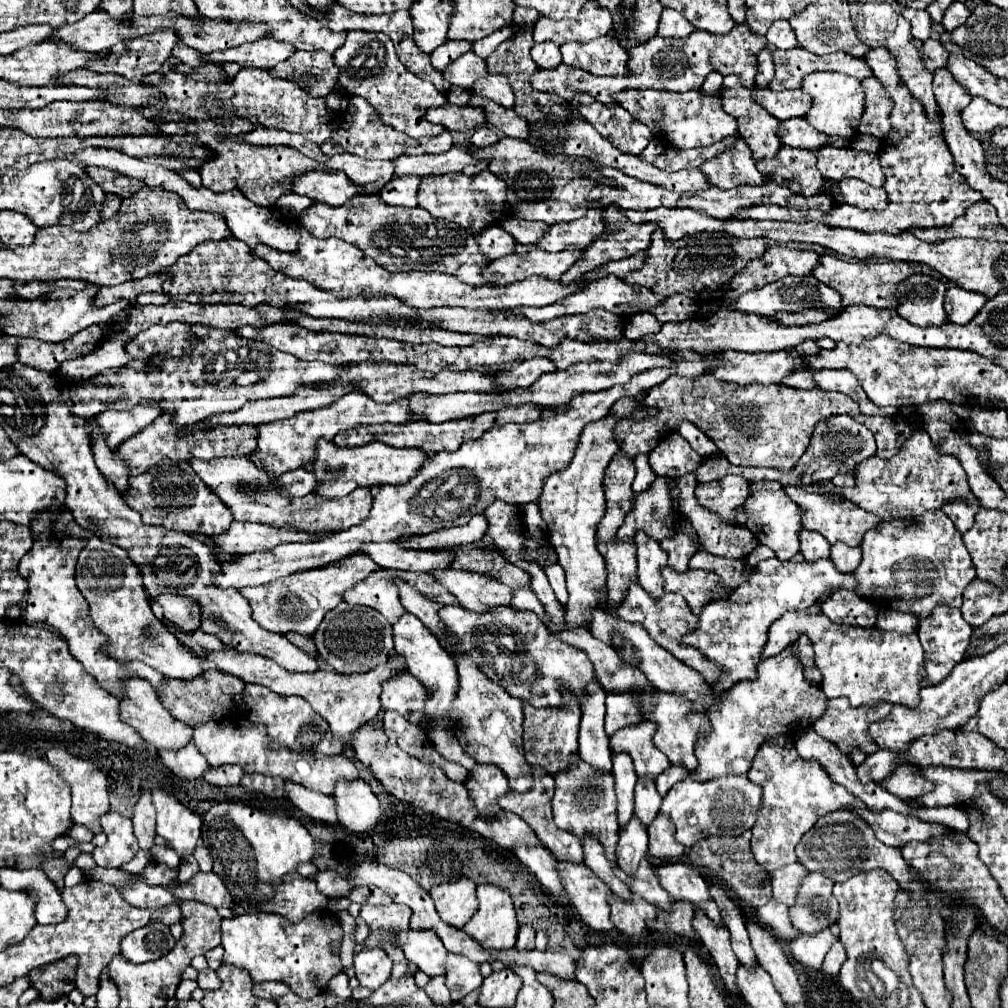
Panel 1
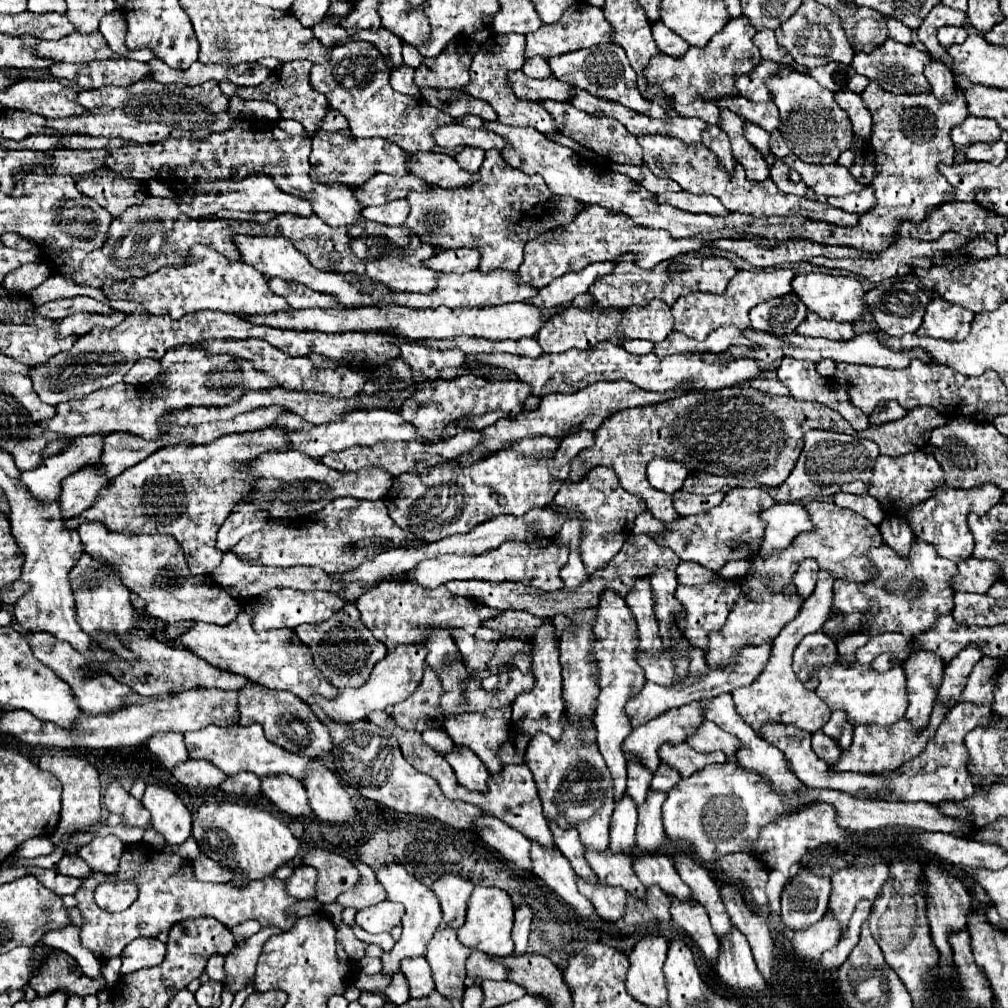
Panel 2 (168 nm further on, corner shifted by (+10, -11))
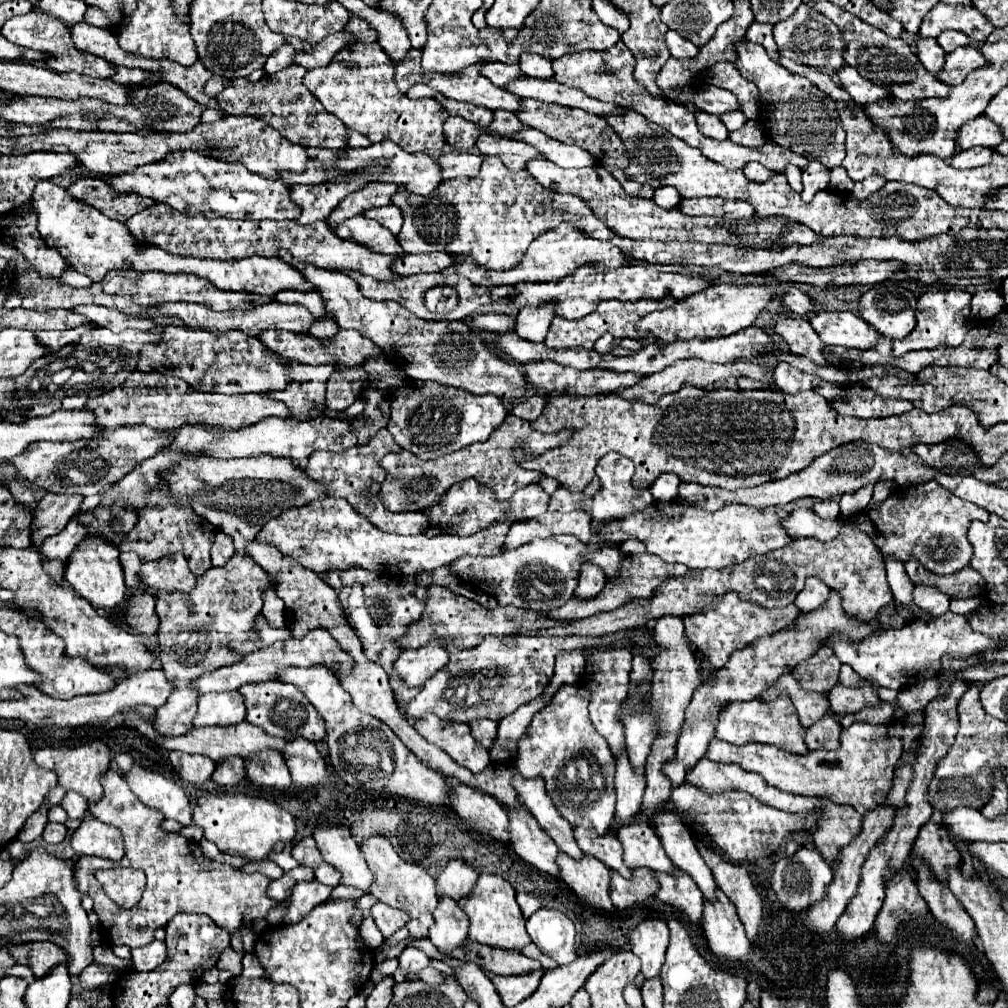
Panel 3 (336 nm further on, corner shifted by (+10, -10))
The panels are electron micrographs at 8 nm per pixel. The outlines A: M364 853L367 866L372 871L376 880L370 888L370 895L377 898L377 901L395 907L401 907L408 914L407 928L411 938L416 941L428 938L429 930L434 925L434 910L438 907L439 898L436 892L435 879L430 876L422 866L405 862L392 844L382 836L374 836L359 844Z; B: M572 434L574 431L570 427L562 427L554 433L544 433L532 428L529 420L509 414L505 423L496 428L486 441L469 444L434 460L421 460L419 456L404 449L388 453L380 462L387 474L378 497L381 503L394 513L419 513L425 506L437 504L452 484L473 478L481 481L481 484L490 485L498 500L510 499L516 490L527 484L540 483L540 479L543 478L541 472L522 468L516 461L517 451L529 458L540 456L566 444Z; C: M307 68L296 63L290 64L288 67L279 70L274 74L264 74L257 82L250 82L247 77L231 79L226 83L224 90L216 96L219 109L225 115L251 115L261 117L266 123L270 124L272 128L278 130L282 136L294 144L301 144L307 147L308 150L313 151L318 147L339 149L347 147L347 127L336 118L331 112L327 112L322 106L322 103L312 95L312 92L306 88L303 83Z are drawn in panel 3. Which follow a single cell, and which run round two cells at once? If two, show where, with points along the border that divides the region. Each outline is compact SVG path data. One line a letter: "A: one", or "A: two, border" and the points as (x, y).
A: one
B: one
C: one

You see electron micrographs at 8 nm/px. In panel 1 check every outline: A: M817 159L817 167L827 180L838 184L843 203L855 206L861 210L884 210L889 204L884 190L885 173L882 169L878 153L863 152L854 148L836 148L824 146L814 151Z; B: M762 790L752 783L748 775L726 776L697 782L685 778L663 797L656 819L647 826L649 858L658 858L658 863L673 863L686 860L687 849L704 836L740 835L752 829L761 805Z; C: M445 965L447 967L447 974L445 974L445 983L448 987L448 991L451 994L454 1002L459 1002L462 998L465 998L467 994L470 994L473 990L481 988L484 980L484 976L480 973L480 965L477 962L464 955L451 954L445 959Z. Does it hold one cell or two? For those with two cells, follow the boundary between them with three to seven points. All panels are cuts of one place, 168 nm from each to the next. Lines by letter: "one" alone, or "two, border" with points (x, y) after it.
A: two, border (836, 182), (844, 177), (856, 177), (876, 187), (882, 187)
B: two, border (659, 813), (664, 814), (671, 821), (674, 827), (673, 837), (686, 849)
C: one

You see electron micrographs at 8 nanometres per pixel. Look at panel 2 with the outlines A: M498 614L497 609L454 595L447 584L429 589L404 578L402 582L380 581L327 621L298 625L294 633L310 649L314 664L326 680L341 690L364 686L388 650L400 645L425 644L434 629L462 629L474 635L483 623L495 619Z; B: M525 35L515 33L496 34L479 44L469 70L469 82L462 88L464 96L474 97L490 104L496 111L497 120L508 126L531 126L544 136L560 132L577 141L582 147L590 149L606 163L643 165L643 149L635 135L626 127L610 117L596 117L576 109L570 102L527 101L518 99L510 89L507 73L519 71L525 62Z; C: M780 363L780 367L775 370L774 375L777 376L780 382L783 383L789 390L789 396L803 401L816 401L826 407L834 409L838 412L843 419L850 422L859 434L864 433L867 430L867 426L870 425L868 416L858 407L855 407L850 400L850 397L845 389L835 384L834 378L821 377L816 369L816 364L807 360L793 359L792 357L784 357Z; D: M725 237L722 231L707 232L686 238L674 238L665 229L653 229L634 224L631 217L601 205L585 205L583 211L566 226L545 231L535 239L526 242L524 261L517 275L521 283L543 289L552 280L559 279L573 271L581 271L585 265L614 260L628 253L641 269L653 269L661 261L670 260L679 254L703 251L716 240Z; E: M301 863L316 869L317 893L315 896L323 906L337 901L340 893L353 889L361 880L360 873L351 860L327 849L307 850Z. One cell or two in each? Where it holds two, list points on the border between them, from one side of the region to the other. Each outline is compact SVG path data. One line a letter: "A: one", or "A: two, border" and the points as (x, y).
A: two, border (355, 602), (361, 622), (387, 650)
B: two, border (541, 102), (541, 106), (552, 117), (554, 128), (557, 131)
C: one
D: one
E: one

